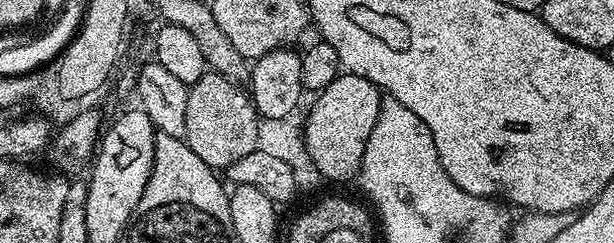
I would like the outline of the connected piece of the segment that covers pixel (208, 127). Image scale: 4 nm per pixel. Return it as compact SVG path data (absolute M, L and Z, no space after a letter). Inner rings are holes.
M204 71L203 77L188 87L185 113L185 132L189 150L216 170L226 170L238 159L245 157L258 146L258 126L261 117L255 111L250 95L235 81L217 72Z

